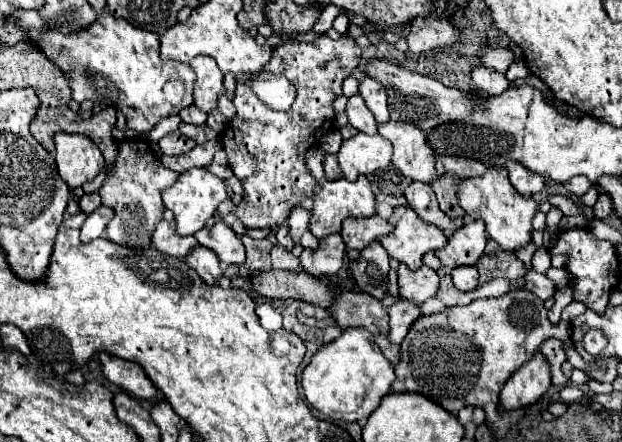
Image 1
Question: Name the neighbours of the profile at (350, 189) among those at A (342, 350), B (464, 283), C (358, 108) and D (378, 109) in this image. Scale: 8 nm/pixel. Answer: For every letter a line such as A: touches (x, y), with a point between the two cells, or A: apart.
A: apart
B: apart
C: apart
D: apart

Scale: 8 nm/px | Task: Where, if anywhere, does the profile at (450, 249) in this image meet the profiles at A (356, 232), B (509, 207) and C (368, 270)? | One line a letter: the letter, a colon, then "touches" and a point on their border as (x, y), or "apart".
A: apart
B: touches (484, 224)
C: apart

